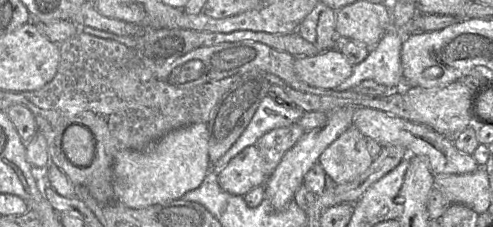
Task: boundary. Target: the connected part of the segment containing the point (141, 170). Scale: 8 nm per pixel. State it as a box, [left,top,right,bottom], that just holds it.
[114,123,210,209]

